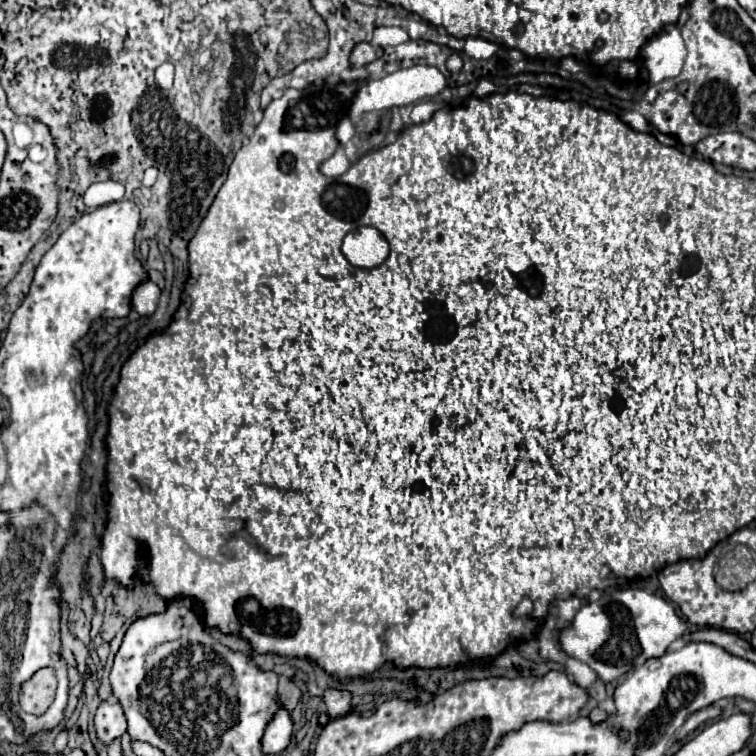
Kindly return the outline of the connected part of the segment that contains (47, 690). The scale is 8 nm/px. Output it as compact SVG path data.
M40 668L28 682L20 686L18 700L24 712L40 716L52 704L54 692L56 692L54 668Z

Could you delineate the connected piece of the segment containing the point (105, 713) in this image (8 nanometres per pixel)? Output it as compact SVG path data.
M102 700L100 706L96 708L94 726L96 726L98 738L104 744L108 744L112 738L122 736L126 732L126 718L124 718L124 712L122 712L120 702Z

